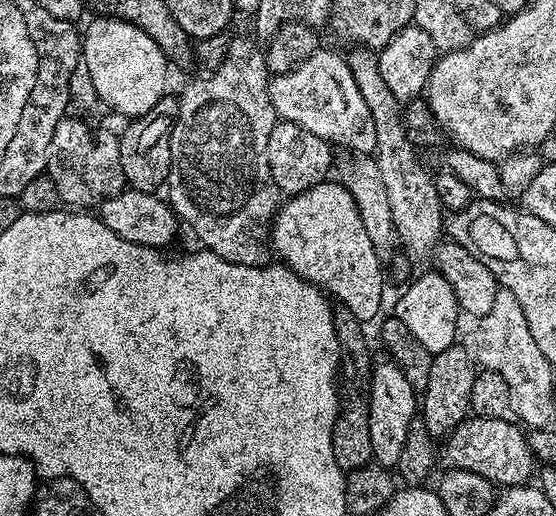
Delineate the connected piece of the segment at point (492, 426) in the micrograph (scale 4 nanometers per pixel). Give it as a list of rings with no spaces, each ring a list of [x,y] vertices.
[[[468,417],[460,427],[451,431],[444,443],[447,443],[441,447],[444,468],[456,467],[477,473],[503,489],[530,484],[537,471],[535,454],[531,452],[528,436],[518,422]]]

